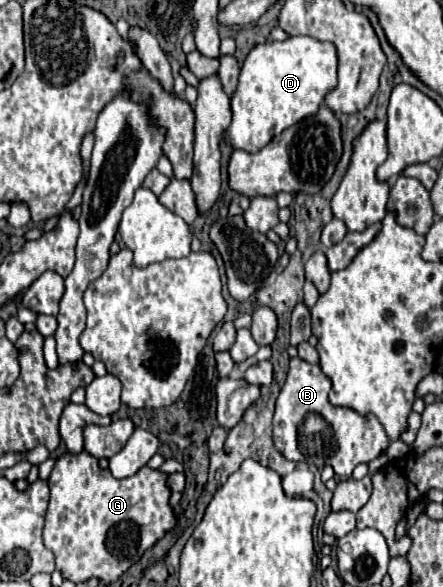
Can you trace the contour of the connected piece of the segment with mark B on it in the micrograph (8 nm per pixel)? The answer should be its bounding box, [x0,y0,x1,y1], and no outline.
[272,359,390,477]

